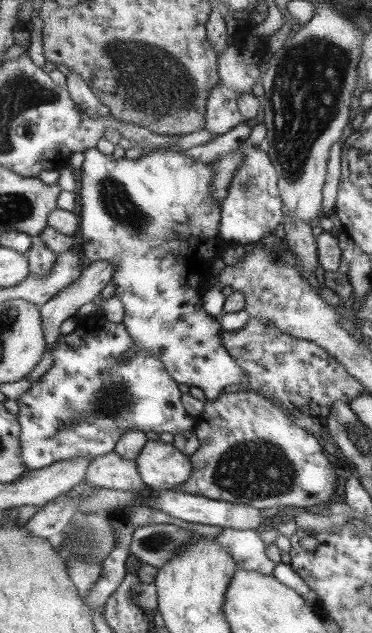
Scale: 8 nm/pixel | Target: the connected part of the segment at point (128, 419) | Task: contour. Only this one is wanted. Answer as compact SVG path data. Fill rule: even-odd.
M94 315L90 319L82 318L71 334L60 334L57 337L55 348L52 352L52 366L36 382L33 382L31 387L27 389L27 392L16 401L17 406L19 406L19 415L17 418L19 424L20 460L21 464L26 468L26 472L49 466L54 462L77 459L79 457L89 457L90 460L93 460L96 456L111 452L115 441L119 440L123 432L127 432L127 430L139 430L139 432L143 433L153 431L158 435L166 432L173 436L179 434L179 432L193 430L194 418L185 412L180 401L181 393L179 392L179 388L171 380L171 376L168 376L167 372L163 370L163 366L161 366L159 360L155 356L151 356L151 354L145 354L143 349L135 349L135 354L130 356L128 355L129 350L134 350L134 344L124 324L109 322L103 316Z

